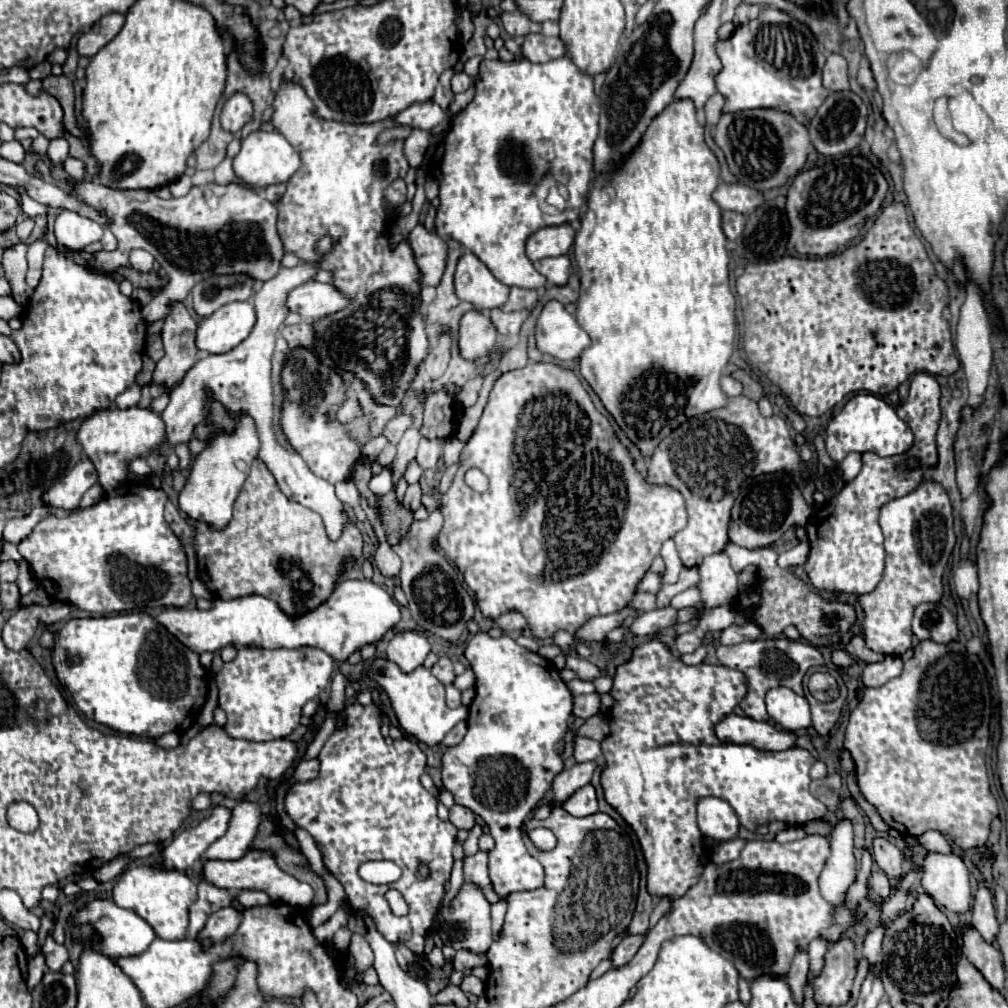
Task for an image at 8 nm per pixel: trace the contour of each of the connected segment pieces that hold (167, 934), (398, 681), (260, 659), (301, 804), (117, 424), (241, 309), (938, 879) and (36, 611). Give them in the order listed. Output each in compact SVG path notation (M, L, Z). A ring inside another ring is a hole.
M140 864L140 866L132 866L124 870L120 874L118 884L114 886L114 902L120 908L134 910L138 916L142 916L154 928L154 932L158 932L158 938L164 938L164 940L184 940L186 938L188 908L194 900L196 900L196 884L186 876L186 872L180 872L180 870L164 870L164 868Z
M374 658L374 662L370 664L366 678L374 682L374 686L382 688L392 704L392 710L402 726L402 730L406 734L416 736L420 742L434 746L438 744L446 732L452 730L454 724L458 724L460 720L466 720L468 716L468 708L460 706L456 710L450 710L444 702L444 684L432 676L432 672L424 666L418 666L412 672L402 672L392 660L388 658Z
M244 646L238 650L236 658L224 662L222 670L216 674L220 688L220 708L226 712L226 726L236 726L236 736L246 736L252 740L276 740L286 738L298 724L302 716L302 706L318 696L326 686L334 670L334 660L320 648L252 648Z
M358 702L346 706L344 710L346 728L336 730L328 742L324 744L320 752L320 774L314 780L308 782L296 782L290 786L290 790L284 796L284 810L290 816L290 820L302 828L308 830L324 858L324 866L340 880L340 884L346 890L346 902L350 908L366 908L370 916L374 916L374 922L378 924L378 930L390 940L392 944L404 944L412 952L424 950L424 938L430 930L430 926L436 920L438 904L444 896L444 884L450 880L452 870L452 846L456 842L456 826L452 822L442 822L436 812L436 798L420 784L420 774L426 768L426 754L424 758L418 758L416 764L412 760L390 760L388 744L384 742L380 734L380 714L378 708L362 706ZM366 860L392 860L402 868L402 878L394 882L392 886L404 896L406 904L410 906L410 912L402 918L394 916L388 902L384 900L384 892L388 888L378 888L374 884L366 884L358 876L358 864ZM418 864L428 866L430 876L426 880L420 880L416 876Z
M104 408L92 412L78 428L76 434L78 442L82 444L86 456L96 464L100 474L102 492L108 494L120 486L120 482L126 480L126 460L132 460L136 456L148 456L152 450L156 450L162 440L166 438L162 418L152 412L150 408Z
M230 302L198 324L196 346L212 354L224 354L238 346L254 324L256 312L250 302Z
M928 852L922 864L922 888L938 906L952 912L966 912L972 906L974 894L970 872L958 854Z
M28 604L20 606L10 620L4 624L2 640L10 650L22 650L30 644L36 630L40 626L48 626L54 622L64 620L70 614L68 604L50 604L50 606L38 606Z

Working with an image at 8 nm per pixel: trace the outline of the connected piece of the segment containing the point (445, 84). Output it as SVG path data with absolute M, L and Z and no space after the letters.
M450 68L450 70L446 70L442 76L440 76L440 84L436 86L436 92L434 92L434 102L446 112L448 110L448 106L450 106L450 102L452 102L452 98L454 98L454 92L452 92L452 88L450 88L450 78L454 76L454 70Z

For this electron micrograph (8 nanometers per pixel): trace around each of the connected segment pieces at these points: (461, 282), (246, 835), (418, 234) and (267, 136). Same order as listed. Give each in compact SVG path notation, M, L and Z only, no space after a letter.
M466 252L458 258L454 290L460 300L470 302L476 310L500 308L508 300L510 292L510 288L496 280L488 266L472 252Z
M242 800L232 812L234 816L230 820L228 832L202 854L202 864L208 860L240 860L252 848L252 840L264 818L260 804Z
M418 224L408 234L408 244L420 270L422 286L438 286L446 266L446 242L438 234L430 234L422 224Z
M256 130L242 140L242 150L234 158L234 172L250 186L266 188L270 184L288 182L290 176L300 168L300 156L292 144L278 130Z

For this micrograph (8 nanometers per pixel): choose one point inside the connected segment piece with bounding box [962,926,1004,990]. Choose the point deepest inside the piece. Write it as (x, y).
(986, 957)

